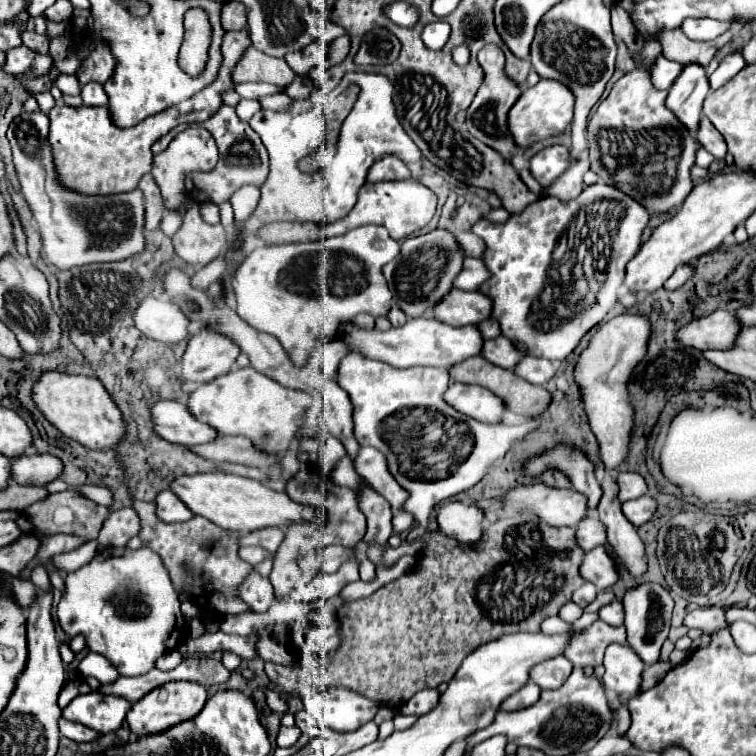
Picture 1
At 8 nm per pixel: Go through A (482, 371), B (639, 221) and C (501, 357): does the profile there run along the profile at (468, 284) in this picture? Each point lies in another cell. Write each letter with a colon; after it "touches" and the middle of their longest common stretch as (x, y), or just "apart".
A: apart
B: touches (488, 269)
C: apart

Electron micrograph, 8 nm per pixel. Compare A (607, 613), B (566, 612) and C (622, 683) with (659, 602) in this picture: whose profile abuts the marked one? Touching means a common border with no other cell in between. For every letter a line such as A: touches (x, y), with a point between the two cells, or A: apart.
A: touches (624, 611)
B: apart
C: touches (636, 653)

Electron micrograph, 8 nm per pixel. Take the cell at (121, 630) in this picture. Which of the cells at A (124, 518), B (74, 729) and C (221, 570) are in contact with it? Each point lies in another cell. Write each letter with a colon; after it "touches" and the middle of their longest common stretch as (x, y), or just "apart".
A: touches (113, 546)
B: apart
C: touches (163, 566)

